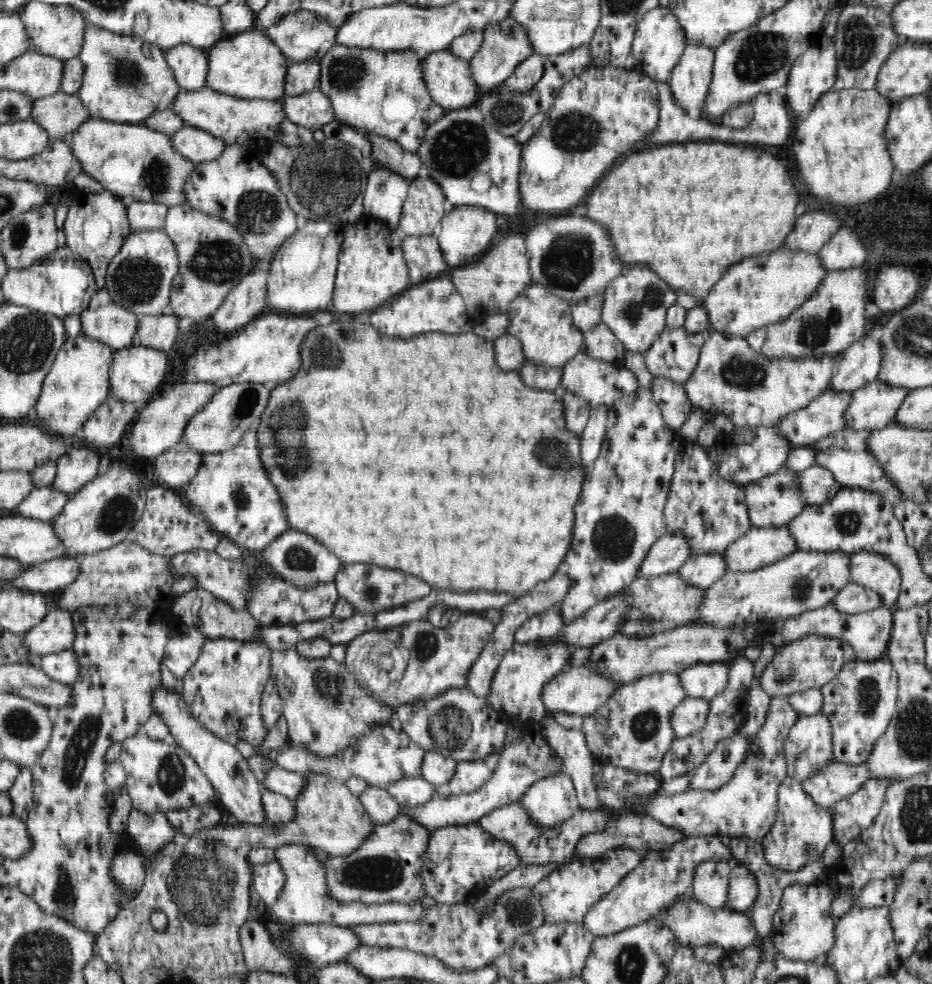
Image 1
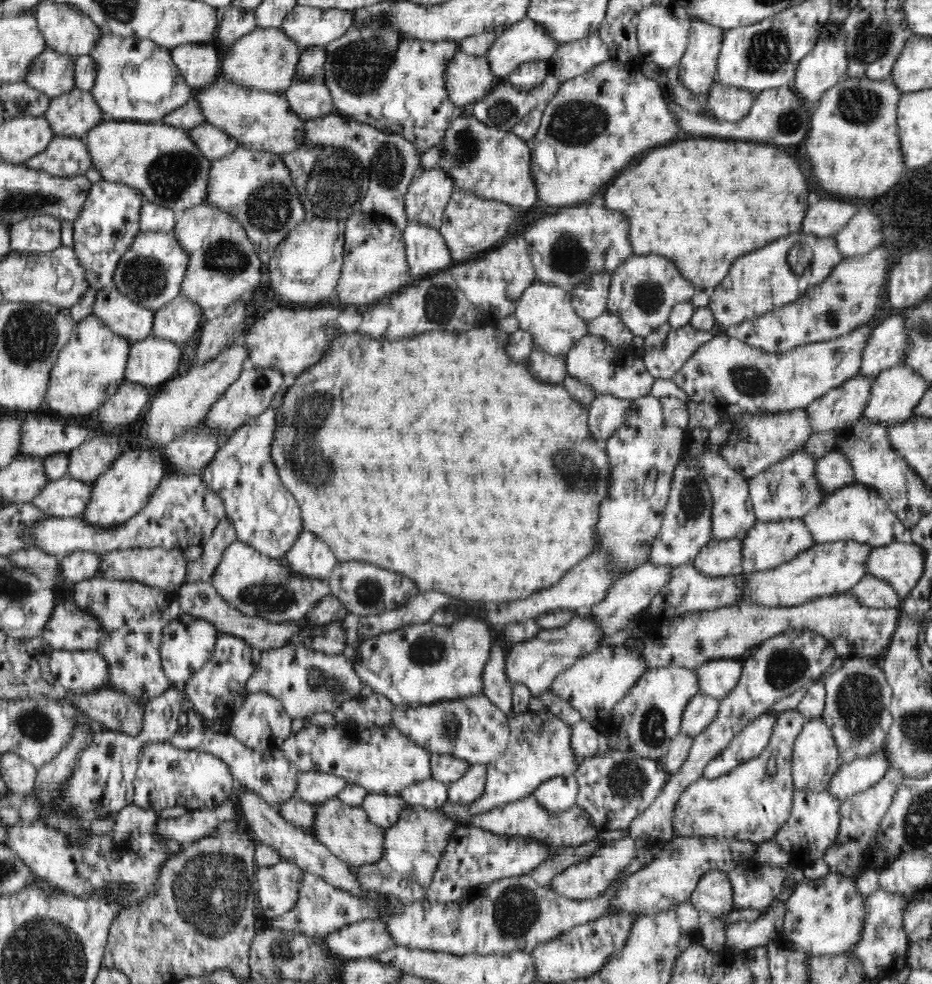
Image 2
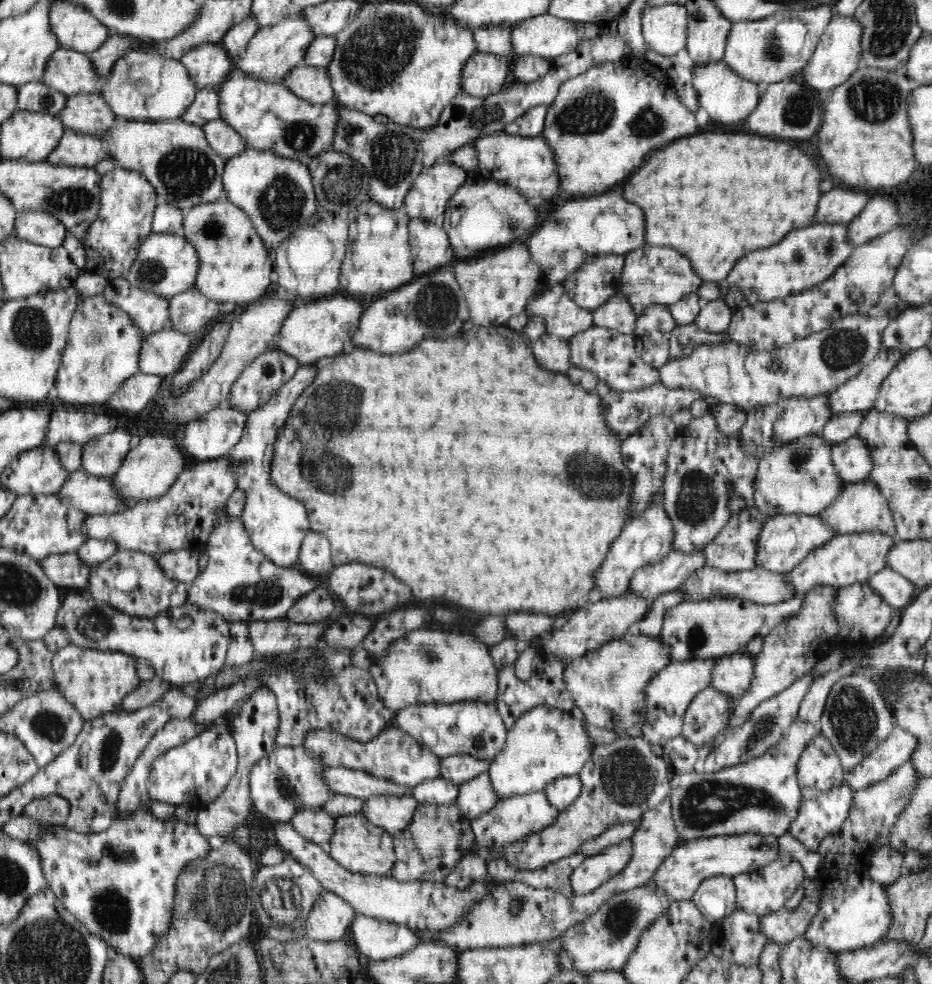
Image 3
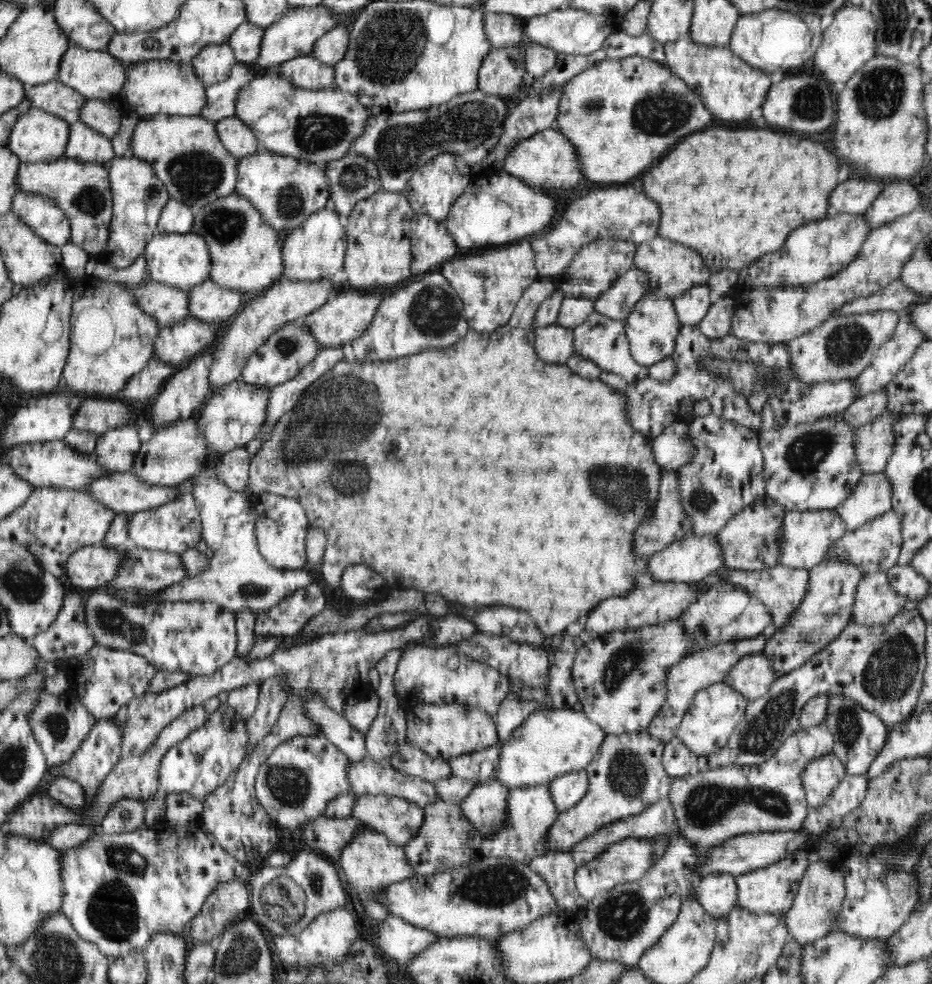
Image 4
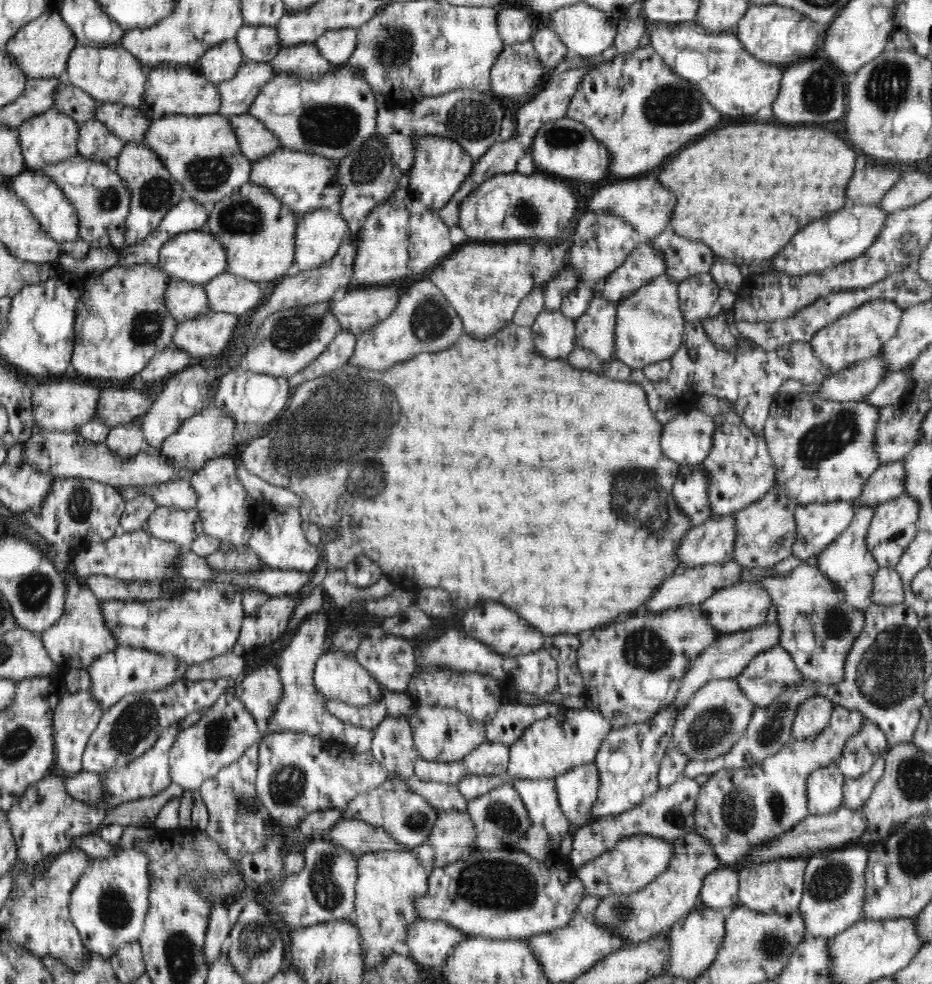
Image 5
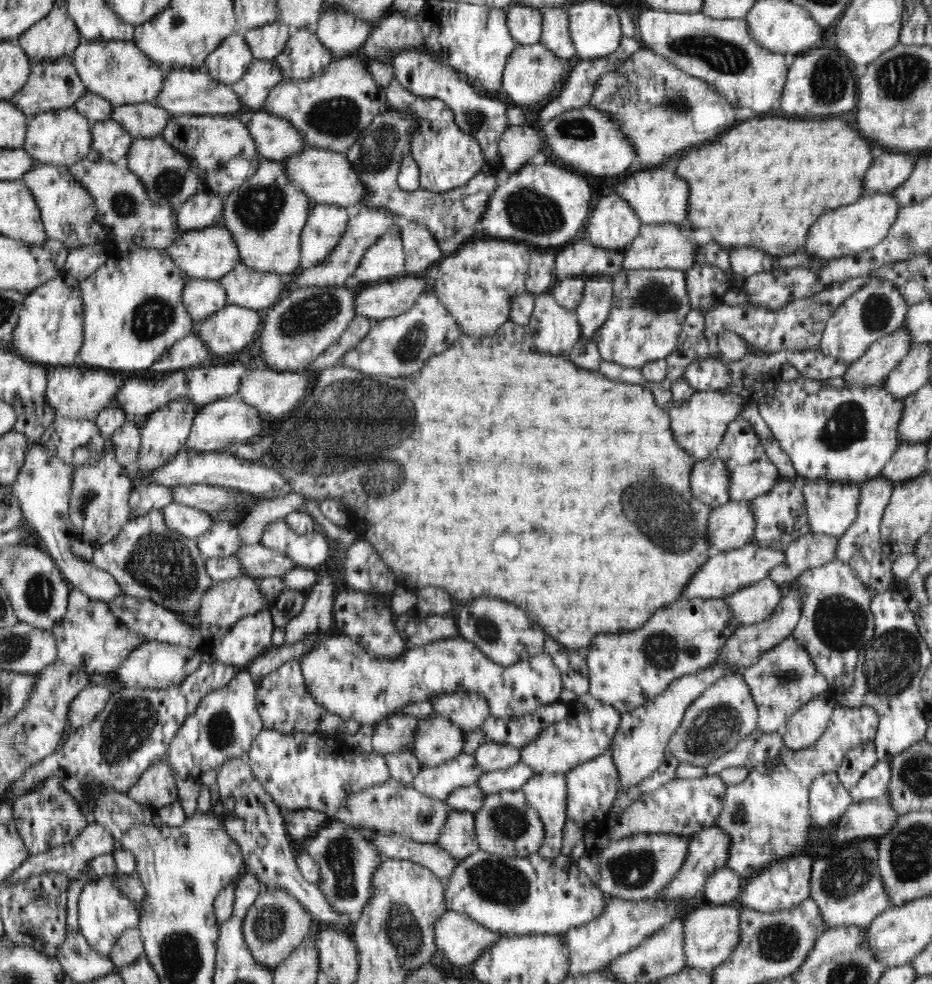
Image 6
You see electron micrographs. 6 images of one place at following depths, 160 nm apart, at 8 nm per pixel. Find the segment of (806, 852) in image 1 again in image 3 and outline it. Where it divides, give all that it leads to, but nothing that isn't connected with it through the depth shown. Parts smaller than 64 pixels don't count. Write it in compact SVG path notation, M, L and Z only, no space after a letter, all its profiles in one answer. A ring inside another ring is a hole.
M845 783L822 792L812 799L802 799L796 820L788 826L788 834L805 847L817 852L821 840L839 830L852 808L854 792Z

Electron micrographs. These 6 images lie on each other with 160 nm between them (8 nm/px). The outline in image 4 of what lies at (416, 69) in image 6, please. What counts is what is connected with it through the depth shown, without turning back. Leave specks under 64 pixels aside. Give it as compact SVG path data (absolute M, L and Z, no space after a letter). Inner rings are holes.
M477 89L424 111L369 114L360 136L352 140L350 151L356 151L376 164L381 190L402 192L407 187L409 175L431 163L436 155L443 152L461 155L488 140L492 131L507 118L506 105L505 98L488 95Z

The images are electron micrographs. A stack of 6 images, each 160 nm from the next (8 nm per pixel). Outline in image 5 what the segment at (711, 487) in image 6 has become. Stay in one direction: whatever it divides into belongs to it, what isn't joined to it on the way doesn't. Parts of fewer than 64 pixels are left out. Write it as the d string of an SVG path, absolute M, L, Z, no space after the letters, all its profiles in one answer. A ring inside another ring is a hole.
M682 466L672 486L672 495L676 505L689 517L691 529L702 526L713 516L708 501L708 475L702 466Z

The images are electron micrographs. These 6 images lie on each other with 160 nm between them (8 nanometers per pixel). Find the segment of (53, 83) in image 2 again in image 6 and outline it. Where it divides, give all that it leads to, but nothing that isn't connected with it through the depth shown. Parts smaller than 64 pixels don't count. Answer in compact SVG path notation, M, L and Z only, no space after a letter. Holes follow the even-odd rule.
M132 41L82 43L73 53L73 64L87 91L102 96L113 108L154 103L160 95L167 72L145 56Z

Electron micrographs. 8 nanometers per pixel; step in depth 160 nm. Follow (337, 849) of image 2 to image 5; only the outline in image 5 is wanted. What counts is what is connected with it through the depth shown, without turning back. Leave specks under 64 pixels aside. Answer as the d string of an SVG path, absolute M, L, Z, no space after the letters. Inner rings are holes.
M385 849L380 852L364 852L356 858L356 886L354 886L354 912L353 921L357 926L361 940L361 952L365 966L378 966L386 956L400 951L398 946L404 942L405 929L412 920L418 919L416 907L412 906L412 900L416 896L422 896L428 888L429 870L422 867L412 850Z

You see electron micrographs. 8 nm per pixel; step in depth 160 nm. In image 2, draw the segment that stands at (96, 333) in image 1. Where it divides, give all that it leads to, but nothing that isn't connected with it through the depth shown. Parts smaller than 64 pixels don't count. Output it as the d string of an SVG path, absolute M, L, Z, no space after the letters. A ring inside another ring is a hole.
M114 284L97 291L93 315L108 327L114 335L120 335L130 343L152 335L153 312L132 302L120 294Z

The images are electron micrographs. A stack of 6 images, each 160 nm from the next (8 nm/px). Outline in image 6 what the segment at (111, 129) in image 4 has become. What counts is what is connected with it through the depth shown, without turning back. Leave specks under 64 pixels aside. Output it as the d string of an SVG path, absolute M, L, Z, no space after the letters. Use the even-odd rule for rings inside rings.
M142 103L114 107L110 118L124 127L134 139L149 139L161 135L168 124L168 112L154 103Z

